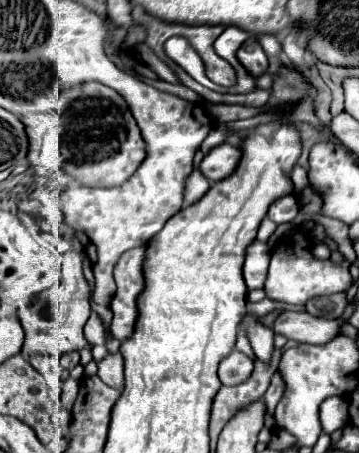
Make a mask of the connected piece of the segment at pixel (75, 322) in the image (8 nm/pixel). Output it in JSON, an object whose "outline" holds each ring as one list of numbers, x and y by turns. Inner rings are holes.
{"outline":[[78,256,76,260,72,260,68,288,54,286,52,290,38,294,34,306,18,312,20,324,26,332,22,356,28,358,34,354,34,356,52,356,58,360,66,352,80,352,88,344,82,332,84,328,82,324,88,320,88,316,90,316,90,290,82,274,82,258]]}

